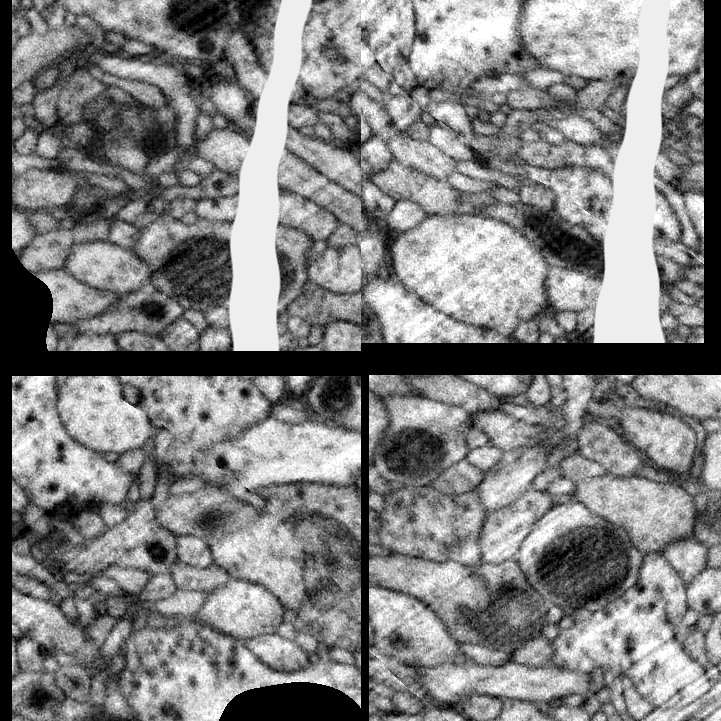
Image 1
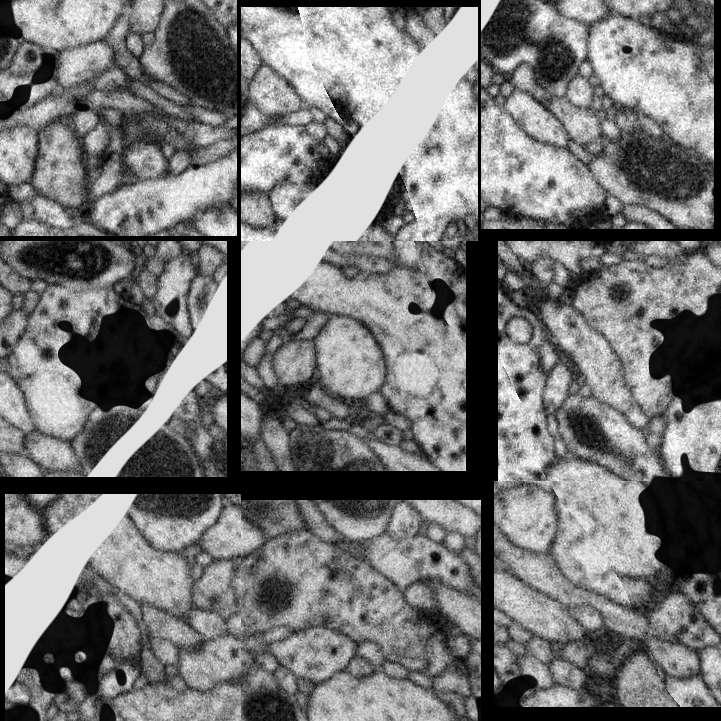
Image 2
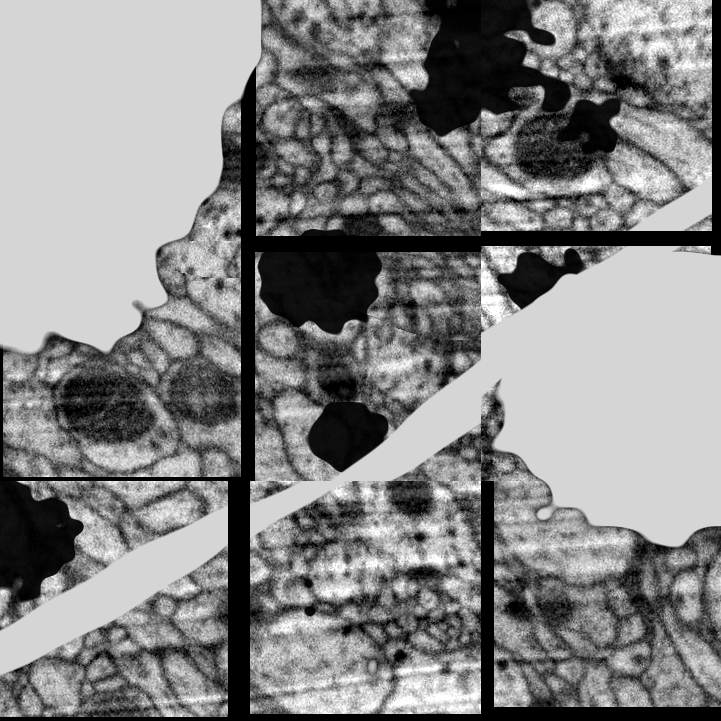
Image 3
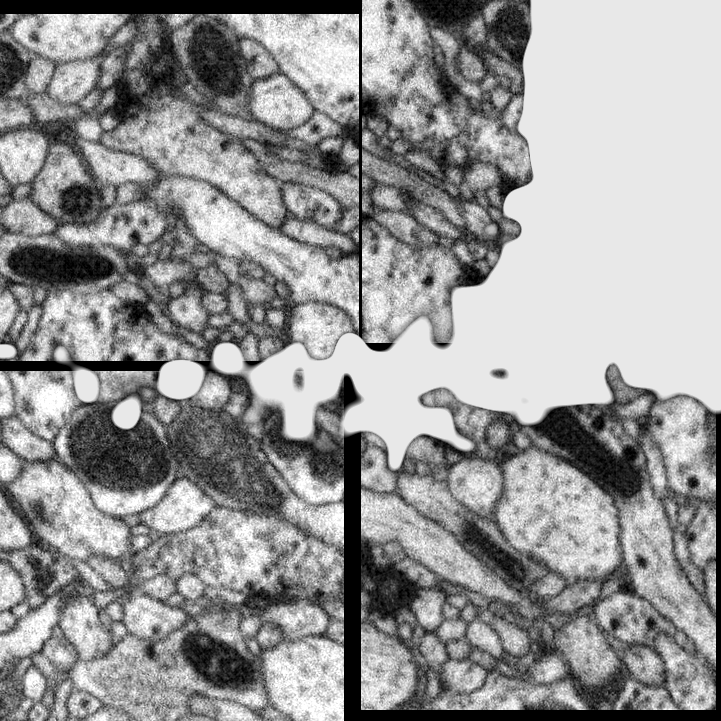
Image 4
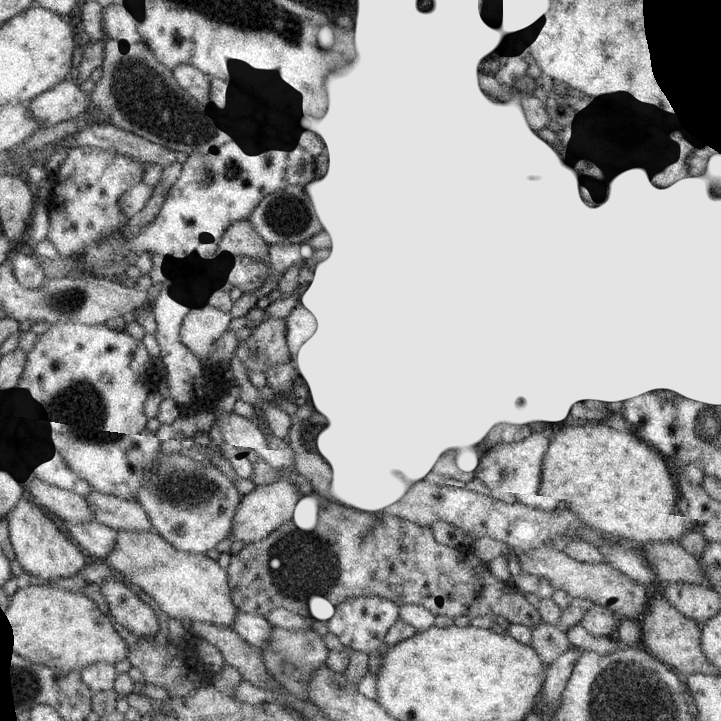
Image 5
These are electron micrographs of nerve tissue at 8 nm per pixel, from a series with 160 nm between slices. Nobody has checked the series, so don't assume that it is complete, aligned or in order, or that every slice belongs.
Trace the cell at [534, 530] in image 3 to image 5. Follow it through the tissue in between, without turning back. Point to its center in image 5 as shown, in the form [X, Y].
[603, 483]

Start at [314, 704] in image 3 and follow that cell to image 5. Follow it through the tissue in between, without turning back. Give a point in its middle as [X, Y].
[462, 679]

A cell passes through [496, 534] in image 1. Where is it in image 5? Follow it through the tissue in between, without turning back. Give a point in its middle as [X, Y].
[271, 506]

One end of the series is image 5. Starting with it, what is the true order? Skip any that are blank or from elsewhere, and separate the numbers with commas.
5, 2, 4, 1, 3

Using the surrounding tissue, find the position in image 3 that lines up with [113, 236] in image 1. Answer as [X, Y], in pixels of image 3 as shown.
[645, 209]

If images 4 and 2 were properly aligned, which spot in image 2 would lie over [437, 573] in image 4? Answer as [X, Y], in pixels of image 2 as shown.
[460, 628]

